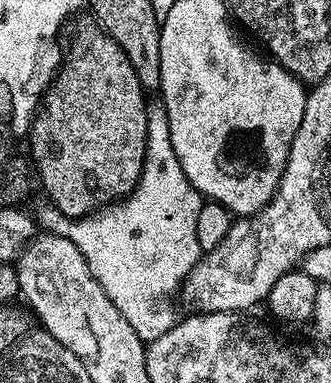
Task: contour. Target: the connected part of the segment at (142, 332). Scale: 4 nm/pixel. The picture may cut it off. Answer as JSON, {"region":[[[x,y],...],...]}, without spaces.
{"region":[[[155,103],[149,106],[146,115],[146,158],[136,187],[121,199],[95,209],[88,217],[75,219],[63,217],[57,211],[51,212],[53,232],[67,237],[76,243],[76,247],[80,247],[80,255],[84,255],[88,271],[92,271],[96,283],[104,287],[104,295],[116,303],[116,311],[120,311],[120,315],[132,323],[132,331],[136,331],[144,343],[155,341],[176,323],[176,317],[158,308],[173,289],[175,292],[181,286],[204,252],[200,243],[196,243],[196,222],[203,200],[201,193],[193,188],[180,167],[176,151],[172,151],[166,110],[161,104]]]}

